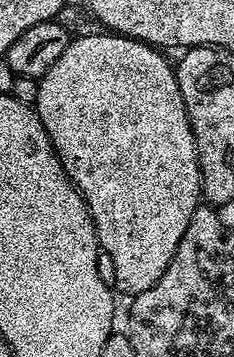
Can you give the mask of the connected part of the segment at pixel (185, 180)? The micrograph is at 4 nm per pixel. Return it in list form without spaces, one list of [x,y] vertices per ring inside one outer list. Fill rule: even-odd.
[[[100,33],[85,34],[82,38],[74,37],[70,41],[63,56],[59,56],[59,60],[55,60],[55,64],[51,64],[51,68],[47,68],[47,72],[38,81],[35,109],[51,140],[53,151],[57,153],[57,158],[61,161],[65,175],[73,181],[73,185],[77,187],[91,212],[91,220],[95,224],[95,232],[97,233],[98,247],[103,251],[104,257],[105,254],[109,257],[109,262],[113,265],[111,282],[116,293],[136,296],[147,292],[147,288],[154,286],[163,276],[163,272],[167,272],[167,264],[171,264],[171,260],[179,248],[179,240],[183,240],[183,232],[187,232],[187,224],[191,224],[191,216],[195,216],[195,208],[202,205],[201,173],[195,148],[195,136],[191,132],[191,124],[187,120],[187,108],[183,104],[183,92],[179,92],[174,63],[168,62],[161,55],[164,53],[158,47],[149,45],[148,42],[126,38],[123,34]]]

